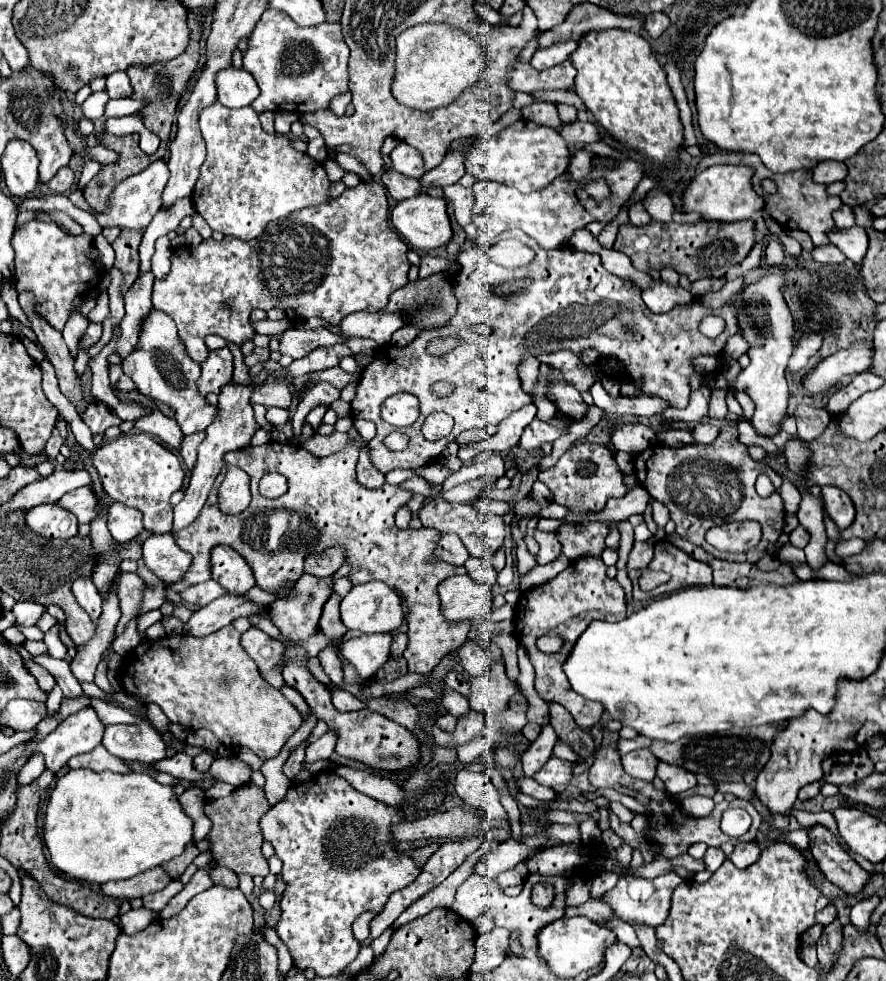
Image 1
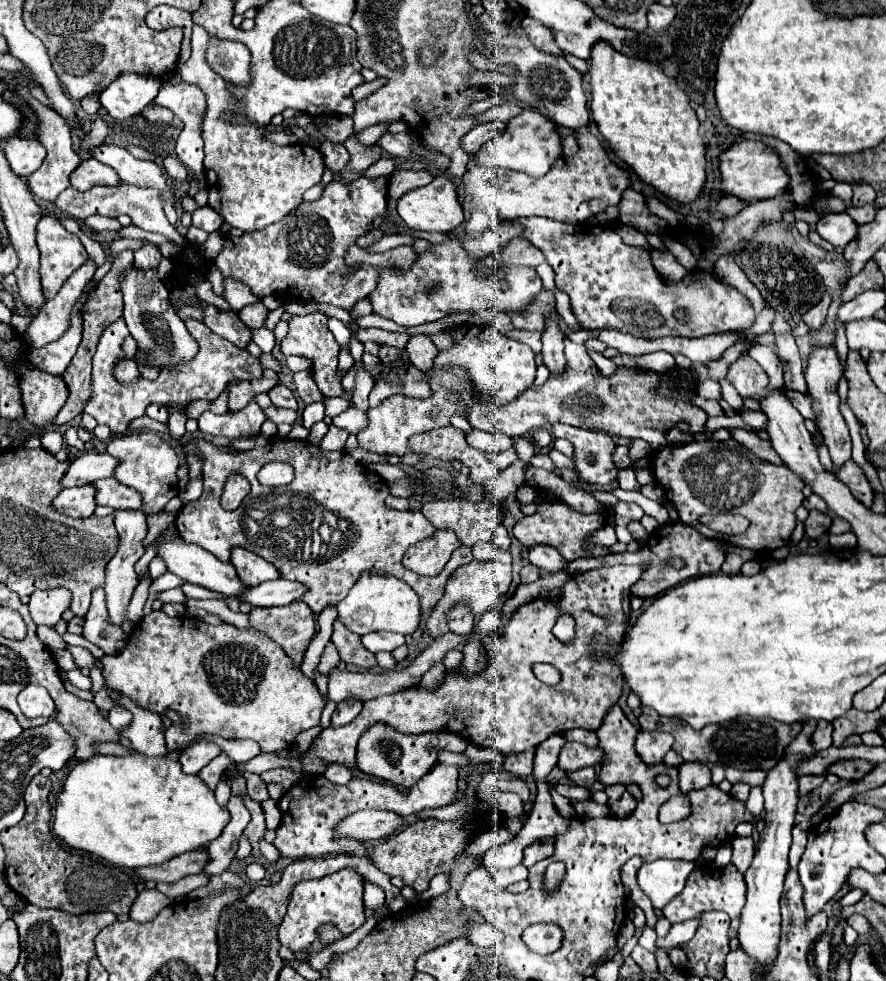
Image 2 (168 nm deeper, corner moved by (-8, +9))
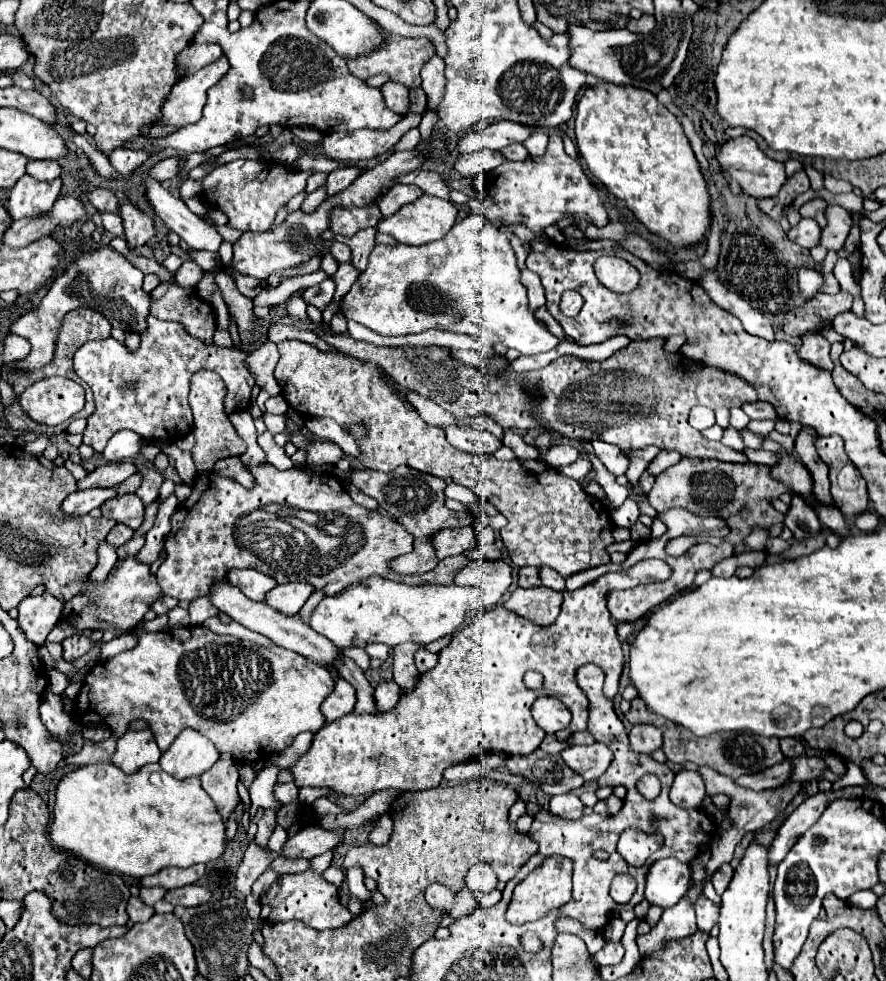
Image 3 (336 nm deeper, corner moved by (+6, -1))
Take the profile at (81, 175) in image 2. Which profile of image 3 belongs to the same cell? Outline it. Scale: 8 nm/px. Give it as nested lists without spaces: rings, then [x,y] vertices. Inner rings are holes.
[[[96,188],[94,192],[88,192],[88,200],[98,212],[116,212],[118,210],[118,198],[114,190],[108,188]]]

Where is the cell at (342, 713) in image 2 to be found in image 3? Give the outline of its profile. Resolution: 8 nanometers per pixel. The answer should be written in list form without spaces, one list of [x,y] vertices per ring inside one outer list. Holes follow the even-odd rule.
[[[338,678],[332,694],[322,704],[322,714],[326,716],[326,722],[334,722],[342,718],[344,714],[350,714],[356,704],[356,690],[346,680]]]

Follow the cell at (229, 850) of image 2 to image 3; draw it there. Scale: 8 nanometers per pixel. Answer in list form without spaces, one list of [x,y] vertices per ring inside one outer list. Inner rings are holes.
[[[228,758],[228,760],[218,760],[212,768],[208,768],[200,780],[202,788],[210,794],[210,798],[218,804],[224,822],[228,822],[232,810],[238,806],[240,798],[236,792],[236,782],[238,782],[238,760]]]

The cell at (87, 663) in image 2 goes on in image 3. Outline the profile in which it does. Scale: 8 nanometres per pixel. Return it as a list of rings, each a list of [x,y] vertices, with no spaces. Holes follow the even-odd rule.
[[[50,670],[50,672],[48,672],[48,690],[50,690],[50,692],[54,692],[54,694],[60,696],[60,694],[64,694],[66,686],[68,686],[68,680],[66,680],[64,674],[60,674],[60,672],[56,672],[56,670]]]

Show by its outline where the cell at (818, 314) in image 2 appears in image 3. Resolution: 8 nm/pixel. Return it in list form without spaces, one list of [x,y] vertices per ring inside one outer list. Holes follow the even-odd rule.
[[[798,266],[796,272],[798,272],[798,284],[800,284],[800,288],[804,290],[806,296],[814,296],[814,294],[820,292],[820,288],[822,288],[820,272],[810,270],[806,266]]]

